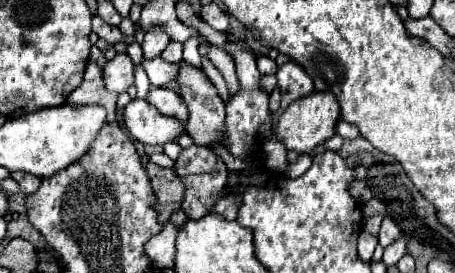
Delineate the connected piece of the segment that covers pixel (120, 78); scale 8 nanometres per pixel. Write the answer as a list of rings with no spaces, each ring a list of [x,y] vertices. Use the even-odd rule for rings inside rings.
[[[116,54],[104,66],[104,82],[110,92],[126,92],[134,86],[134,64],[128,54]]]

